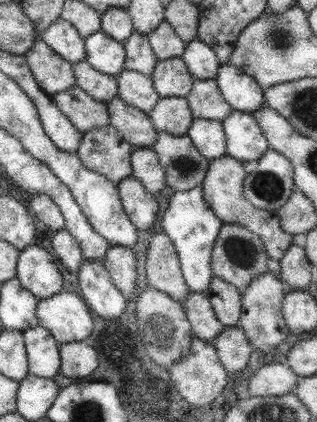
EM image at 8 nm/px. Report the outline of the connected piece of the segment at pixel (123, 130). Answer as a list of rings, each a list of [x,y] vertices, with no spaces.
[[[119,96],[107,103],[107,106],[110,108],[111,125],[122,134],[123,139],[135,147],[153,148],[158,139],[158,132],[150,113],[127,104],[127,101]]]

